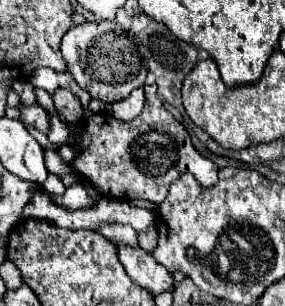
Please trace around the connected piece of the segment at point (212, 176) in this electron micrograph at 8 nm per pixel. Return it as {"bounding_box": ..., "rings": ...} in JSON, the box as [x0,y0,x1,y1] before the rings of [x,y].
{"bounding_box":[71,86,217,204],"rings":[[[143,86],[145,90],[145,108],[143,112],[129,120],[117,120],[107,112],[99,112],[93,118],[85,120],[81,126],[81,138],[75,142],[75,160],[71,162],[75,166],[75,170],[91,180],[99,194],[105,198],[117,198],[117,200],[147,200],[153,204],[159,204],[165,200],[169,184],[173,180],[177,180],[181,174],[191,172],[197,182],[201,182],[201,186],[213,186],[213,182],[217,182],[217,164],[205,156],[201,156],[191,142],[189,132],[183,128],[181,122],[177,122],[173,118],[171,112],[167,112],[167,108],[163,106],[159,94],[157,94],[157,86]]]}

